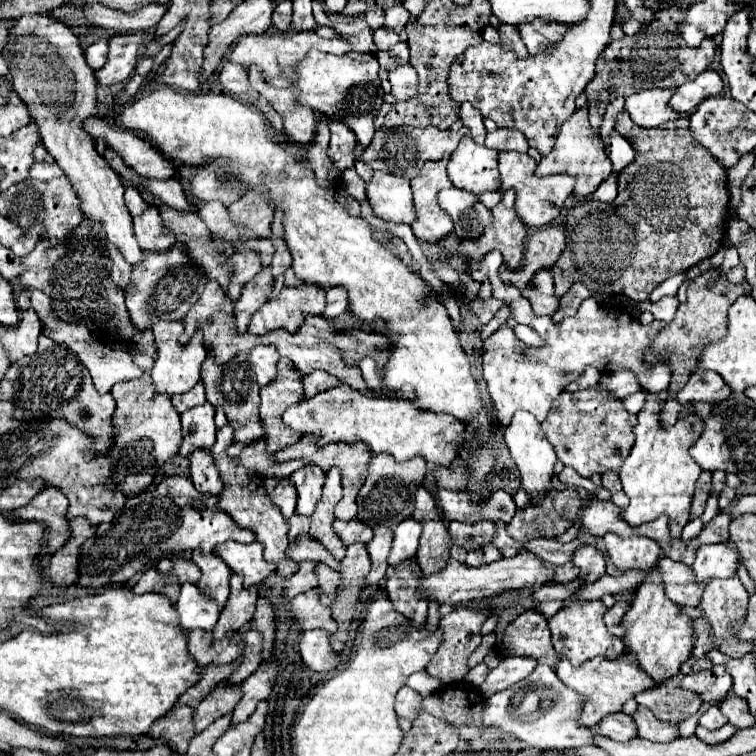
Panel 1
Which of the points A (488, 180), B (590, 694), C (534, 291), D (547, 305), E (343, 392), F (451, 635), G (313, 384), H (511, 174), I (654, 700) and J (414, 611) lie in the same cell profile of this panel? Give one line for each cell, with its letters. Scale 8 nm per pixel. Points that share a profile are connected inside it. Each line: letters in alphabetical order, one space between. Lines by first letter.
A
B
C D
E
F
G
H
I
J

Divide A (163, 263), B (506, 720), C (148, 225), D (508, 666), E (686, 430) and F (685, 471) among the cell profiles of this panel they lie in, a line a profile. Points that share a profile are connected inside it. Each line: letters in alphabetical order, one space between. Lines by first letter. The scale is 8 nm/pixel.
A
B
C
D
E F

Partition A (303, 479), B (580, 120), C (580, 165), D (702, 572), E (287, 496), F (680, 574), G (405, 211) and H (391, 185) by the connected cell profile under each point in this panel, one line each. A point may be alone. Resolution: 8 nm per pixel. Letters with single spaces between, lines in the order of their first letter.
A
B C
D
E
F
G H

